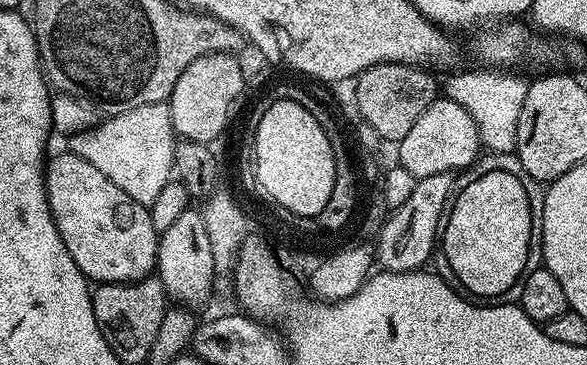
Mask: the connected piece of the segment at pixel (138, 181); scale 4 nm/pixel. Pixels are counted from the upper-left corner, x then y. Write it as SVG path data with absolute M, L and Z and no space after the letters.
M166 102L146 104L142 107L131 108L127 112L114 114L102 123L92 126L85 132L72 134L67 145L70 152L79 158L84 158L97 167L110 182L113 182L135 202L150 206L161 193L161 189L170 182L174 172L175 132L172 127L171 109Z

